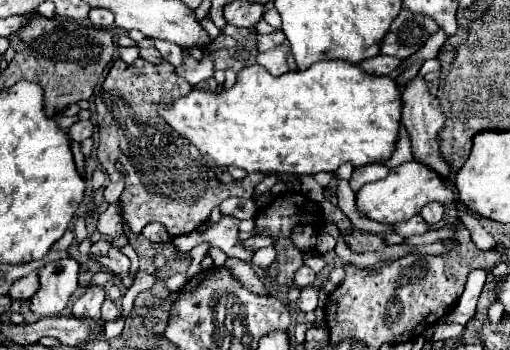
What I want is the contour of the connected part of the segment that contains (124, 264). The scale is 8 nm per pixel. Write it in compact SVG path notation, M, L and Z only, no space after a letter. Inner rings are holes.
M112 248L106 256L94 256L94 260L96 260L100 266L112 270L116 276L120 276L120 278L122 278L122 284L124 284L126 288L132 286L132 278L128 276L130 258L128 258L126 254L122 254L118 248Z

